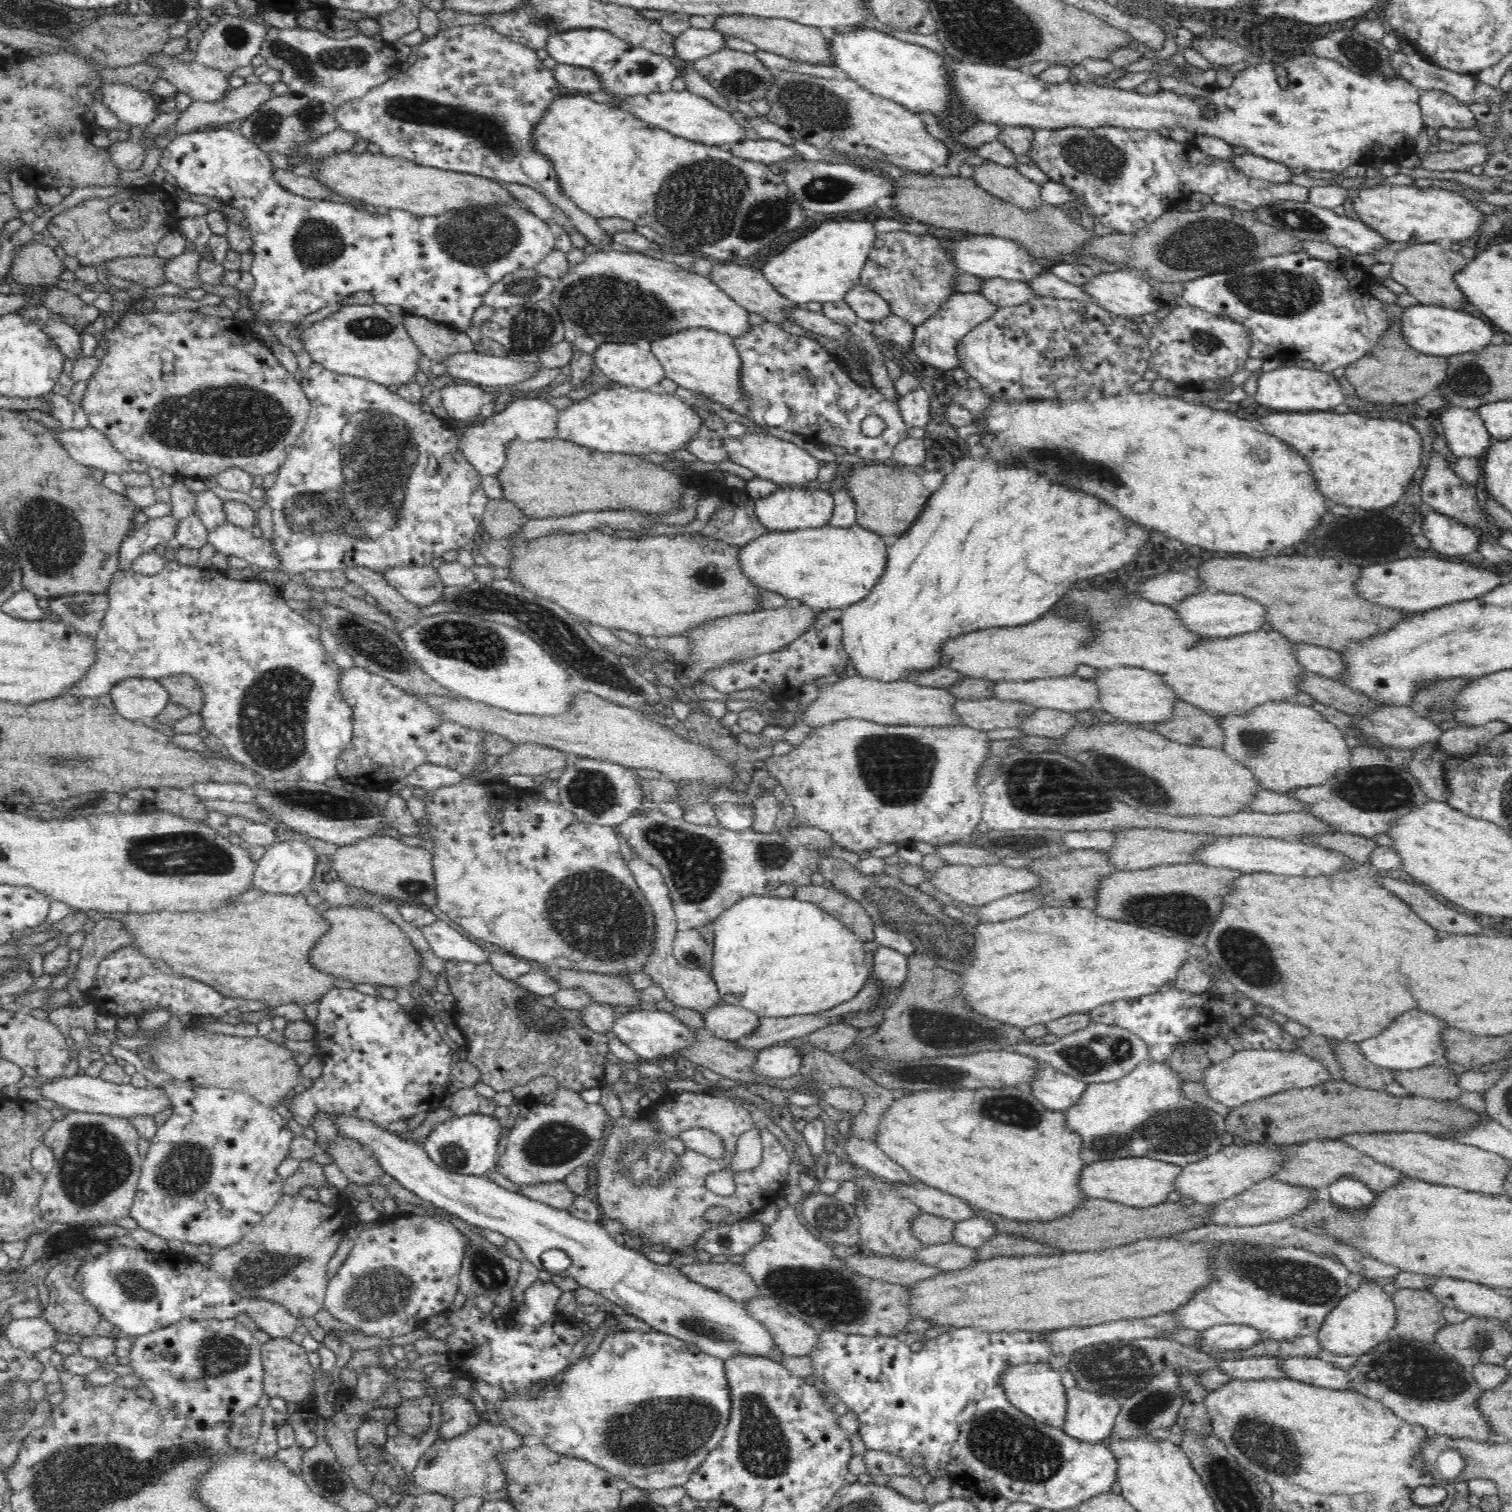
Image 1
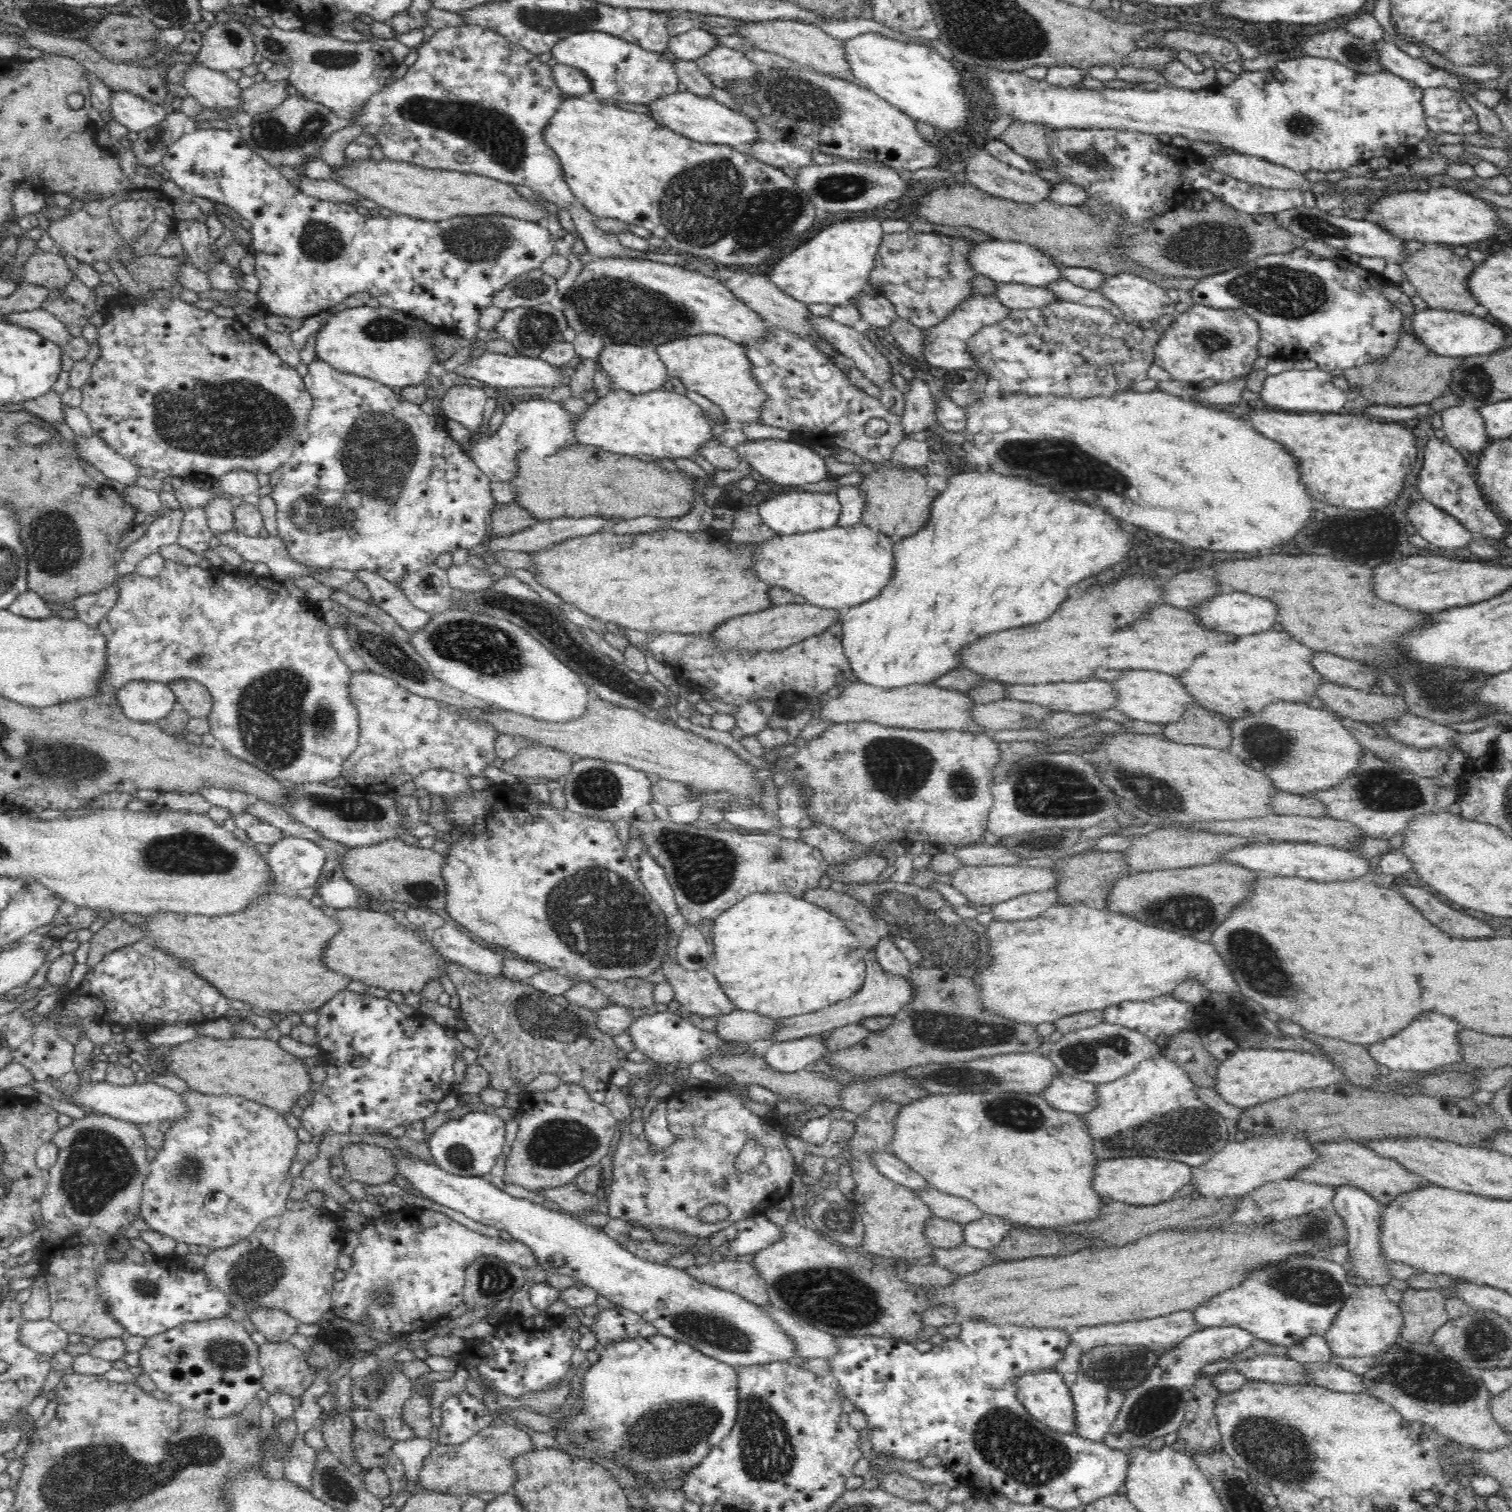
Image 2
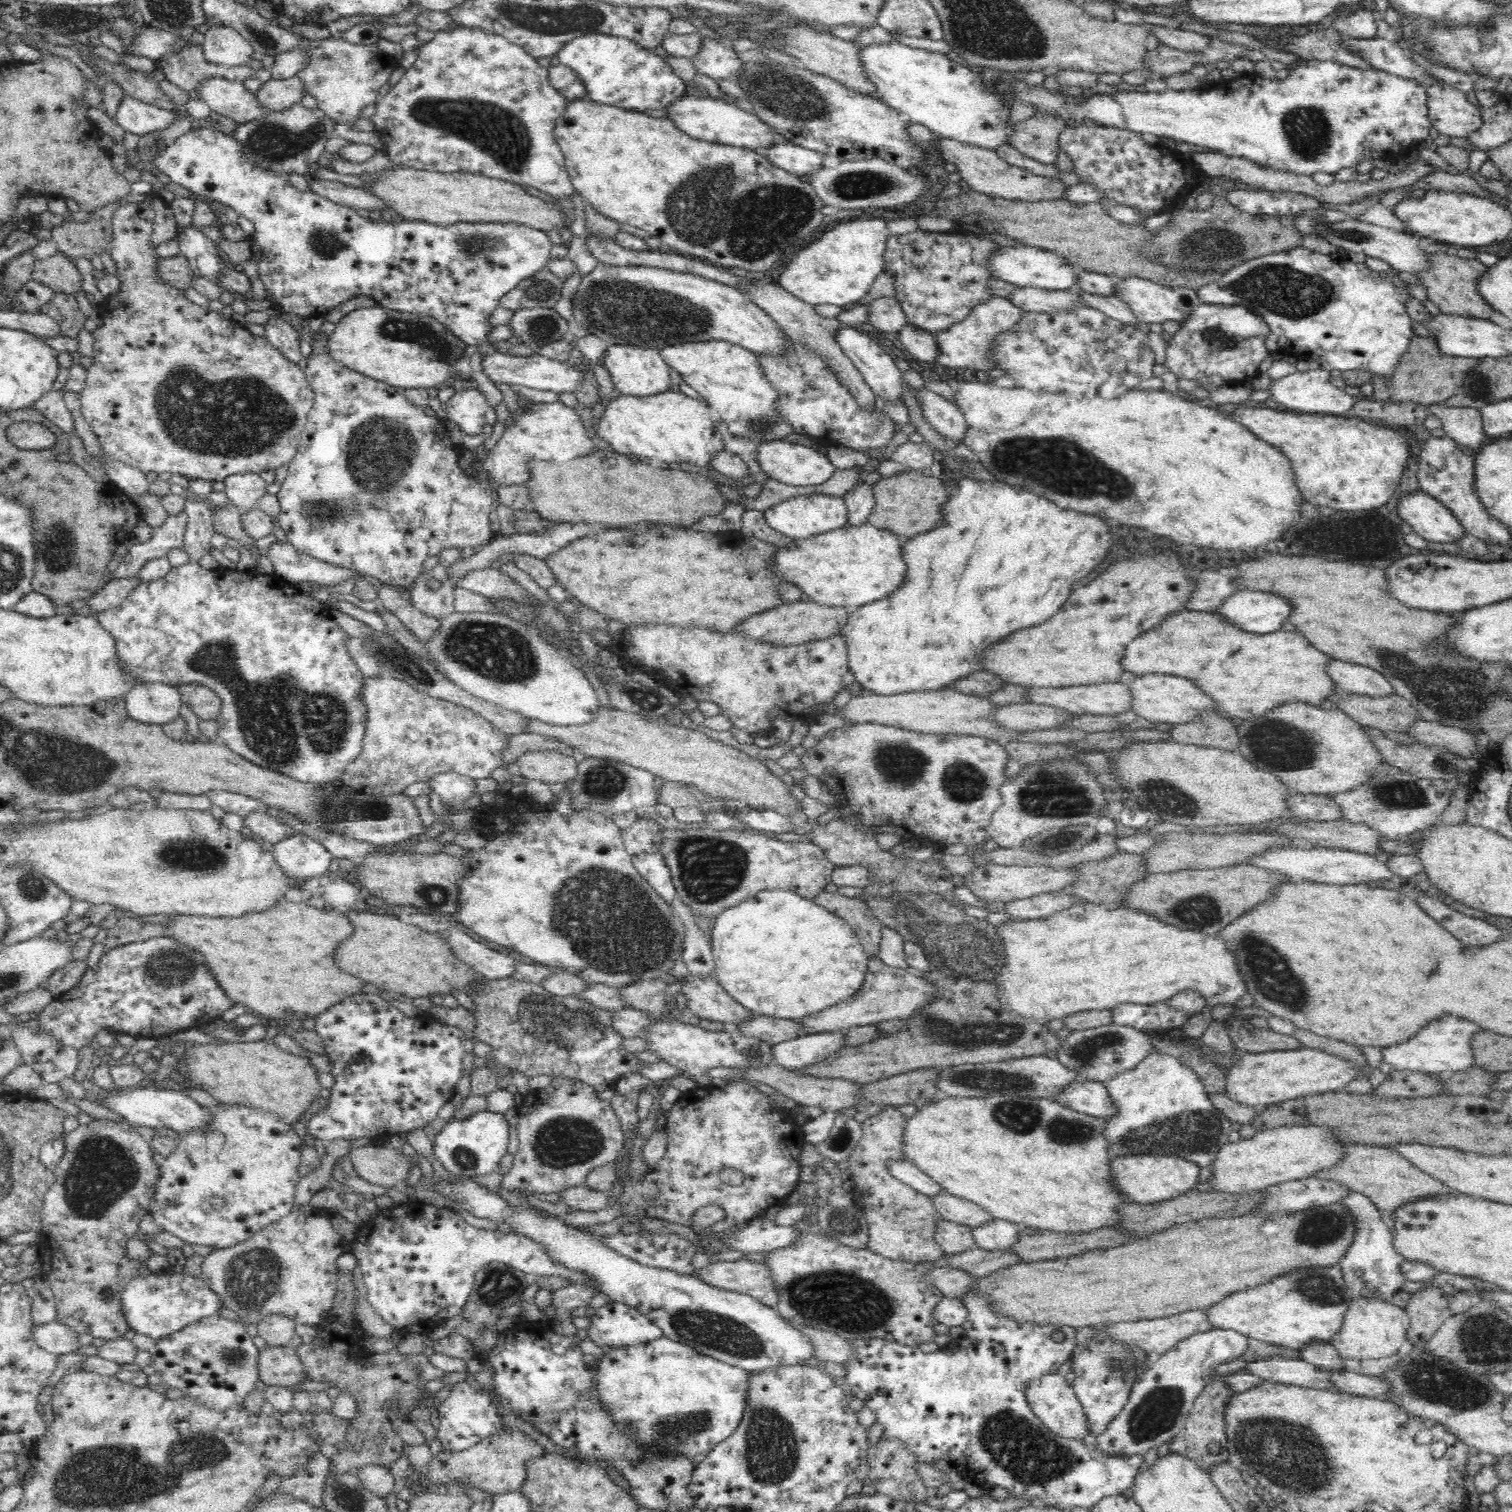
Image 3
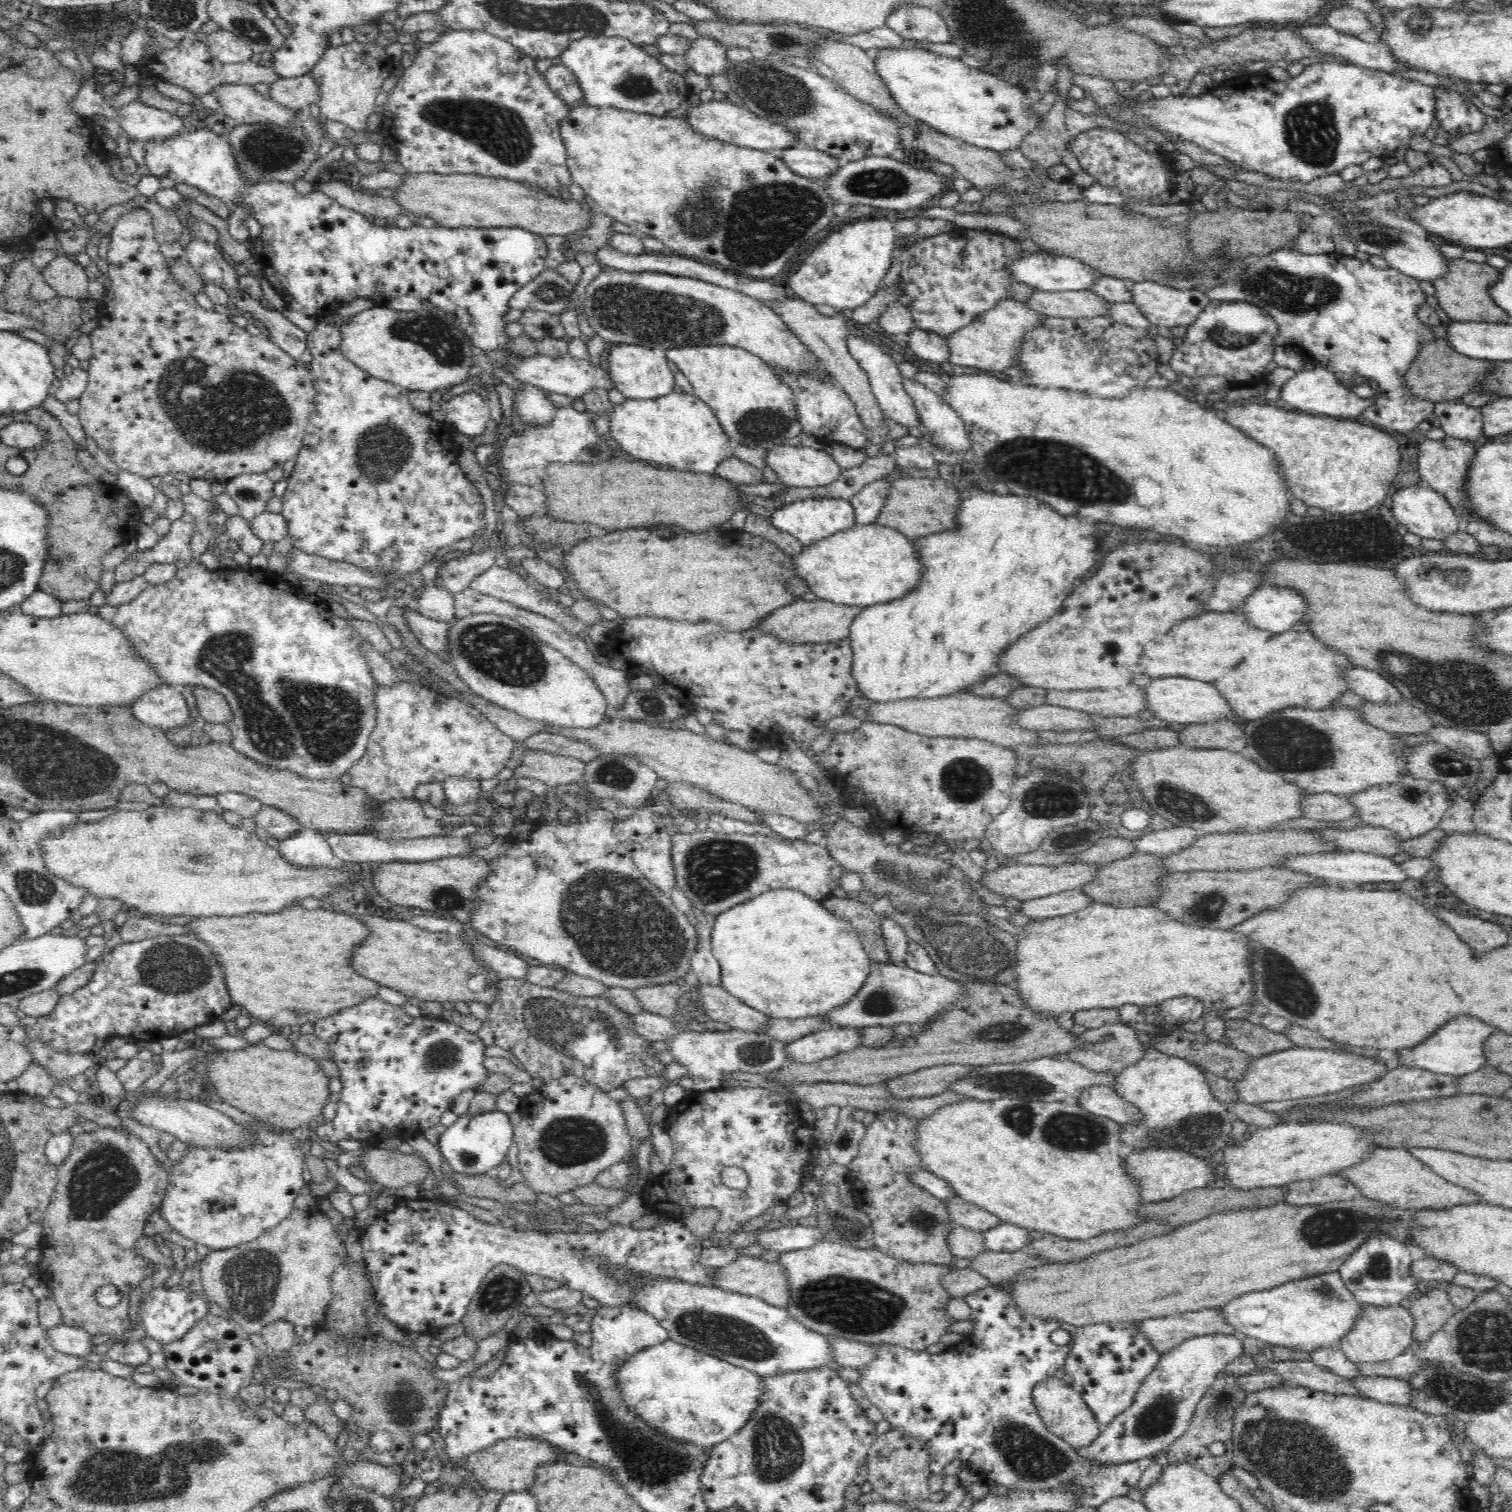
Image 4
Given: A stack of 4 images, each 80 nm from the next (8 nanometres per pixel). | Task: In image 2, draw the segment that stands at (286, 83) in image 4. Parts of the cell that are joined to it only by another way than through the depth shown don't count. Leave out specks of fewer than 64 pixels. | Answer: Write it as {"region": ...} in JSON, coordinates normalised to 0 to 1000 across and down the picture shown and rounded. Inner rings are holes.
{"region":[[[189,52],[175,53],[165,57],[165,58],[161,58],[160,60],[161,69],[159,70],[159,72],[161,73],[161,75],[165,75],[165,78],[173,74],[183,73],[184,70],[187,70],[193,63],[192,60],[190,60],[192,57],[193,57],[193,55]]]}

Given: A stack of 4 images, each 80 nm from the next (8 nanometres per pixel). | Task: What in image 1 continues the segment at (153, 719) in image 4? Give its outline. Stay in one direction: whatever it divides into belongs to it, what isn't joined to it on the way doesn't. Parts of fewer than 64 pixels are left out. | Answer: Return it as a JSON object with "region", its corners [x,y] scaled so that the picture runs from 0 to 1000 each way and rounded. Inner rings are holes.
{"region":[[[91,448],[81,450],[73,460],[79,473],[87,477],[103,475],[113,464],[112,458],[104,450]]]}

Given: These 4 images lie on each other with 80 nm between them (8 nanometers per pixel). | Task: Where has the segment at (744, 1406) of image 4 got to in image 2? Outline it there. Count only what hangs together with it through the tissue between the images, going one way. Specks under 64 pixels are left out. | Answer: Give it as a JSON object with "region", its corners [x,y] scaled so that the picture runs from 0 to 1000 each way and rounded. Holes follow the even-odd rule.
{"region":[[[437,883],[431,884],[430,886],[414,886],[411,888],[407,888],[407,889],[403,889],[401,886],[397,894],[397,899],[396,899],[396,901],[392,903],[389,905],[385,911],[384,934],[372,939],[365,948],[367,948],[367,952],[372,958],[374,958],[374,956],[380,954],[382,958],[385,958],[385,959],[394,960],[397,964],[401,964],[402,966],[406,966],[406,967],[407,967],[407,966],[413,967],[413,968],[411,969],[414,970],[419,977],[421,975],[425,975],[425,976],[428,978],[428,980],[433,980],[433,981],[435,979],[442,980],[442,979],[446,978],[446,976],[450,976],[450,975],[455,976],[456,972],[468,962],[470,962],[470,960],[473,956],[475,956],[478,954],[478,952],[479,952],[480,950],[484,947],[484,944],[487,943],[487,940],[488,940],[488,935],[490,931],[490,930],[489,930],[490,929],[490,923],[488,918],[489,908],[487,904],[482,903],[470,897],[466,897],[464,894],[460,894],[458,890],[453,889],[452,888]],[[388,946],[389,946],[389,950],[387,950]],[[388,950],[392,950],[392,952],[387,954]]]}

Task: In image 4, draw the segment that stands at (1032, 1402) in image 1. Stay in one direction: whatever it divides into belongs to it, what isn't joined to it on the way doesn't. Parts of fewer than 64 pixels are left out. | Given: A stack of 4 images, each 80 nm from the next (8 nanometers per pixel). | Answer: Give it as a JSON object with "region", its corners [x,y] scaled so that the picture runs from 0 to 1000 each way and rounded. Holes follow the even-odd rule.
{"region":[[[696,910],[694,912],[690,913],[684,918],[683,923],[687,935],[693,946],[695,946],[711,959],[717,960],[729,948],[730,943],[728,943],[720,929],[716,925],[716,921],[705,915],[702,912]]]}

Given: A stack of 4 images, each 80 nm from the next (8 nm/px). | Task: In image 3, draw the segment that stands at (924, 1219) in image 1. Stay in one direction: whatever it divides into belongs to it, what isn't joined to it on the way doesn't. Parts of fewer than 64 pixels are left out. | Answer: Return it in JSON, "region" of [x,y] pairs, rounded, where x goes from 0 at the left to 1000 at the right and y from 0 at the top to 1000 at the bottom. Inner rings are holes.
{"region":[[[623,806],[620,808],[620,815],[620,823],[627,830],[636,829],[647,825],[644,814],[642,812],[632,810],[632,808]]]}

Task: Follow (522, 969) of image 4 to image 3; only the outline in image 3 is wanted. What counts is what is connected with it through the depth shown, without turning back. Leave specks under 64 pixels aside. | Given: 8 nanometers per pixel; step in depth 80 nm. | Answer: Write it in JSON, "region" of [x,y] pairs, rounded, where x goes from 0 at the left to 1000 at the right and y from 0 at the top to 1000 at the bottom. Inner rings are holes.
{"region":[[[305,615],[300,616],[299,620],[302,632],[318,643],[321,647],[332,647],[341,644],[343,633],[340,630],[335,632],[320,626]]]}

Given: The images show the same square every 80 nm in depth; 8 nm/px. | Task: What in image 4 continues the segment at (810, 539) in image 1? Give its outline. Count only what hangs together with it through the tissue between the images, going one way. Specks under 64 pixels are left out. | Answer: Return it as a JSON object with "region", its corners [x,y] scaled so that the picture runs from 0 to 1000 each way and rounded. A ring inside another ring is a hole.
{"region":[[[567,347],[525,367],[526,380],[534,384],[540,396],[553,399],[574,401],[598,396],[612,380],[608,364],[598,353],[582,347]]]}

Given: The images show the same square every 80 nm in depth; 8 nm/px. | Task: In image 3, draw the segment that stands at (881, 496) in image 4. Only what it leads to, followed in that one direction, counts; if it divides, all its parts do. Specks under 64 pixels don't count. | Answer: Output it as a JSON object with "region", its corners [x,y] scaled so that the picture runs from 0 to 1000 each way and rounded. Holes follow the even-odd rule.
{"region":[[[578,319],[569,319],[563,325],[558,328],[561,334],[562,347],[569,348],[575,345],[575,341],[579,335],[579,327],[578,327]]]}

